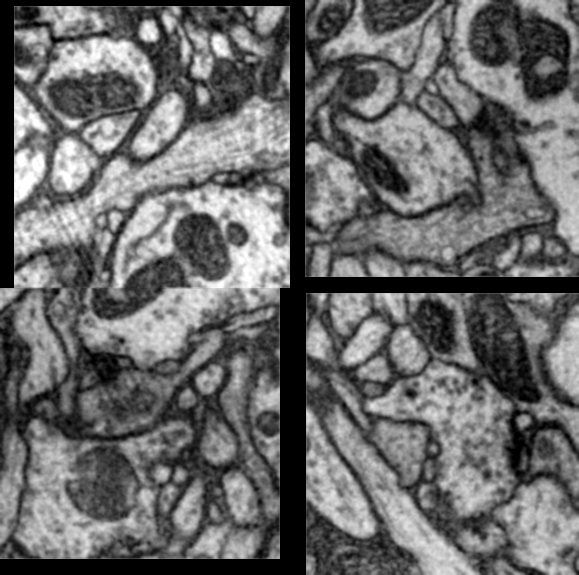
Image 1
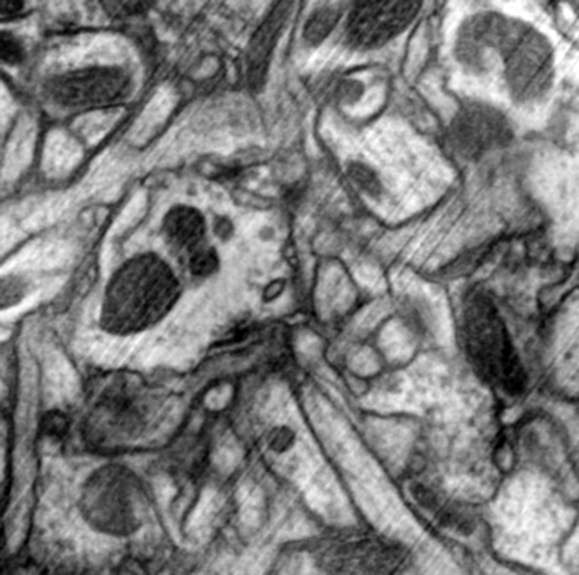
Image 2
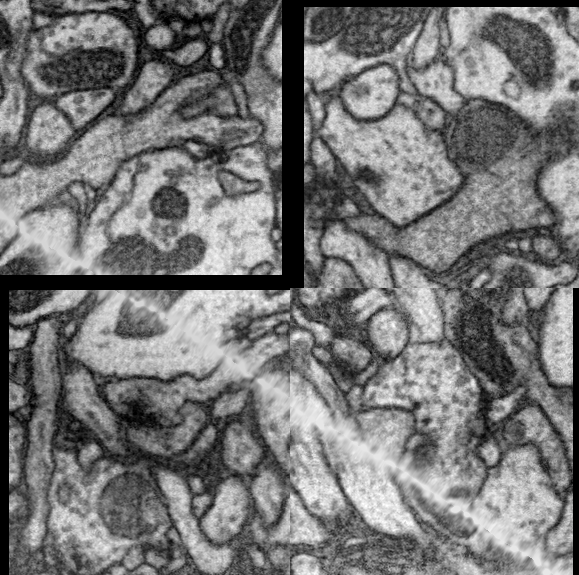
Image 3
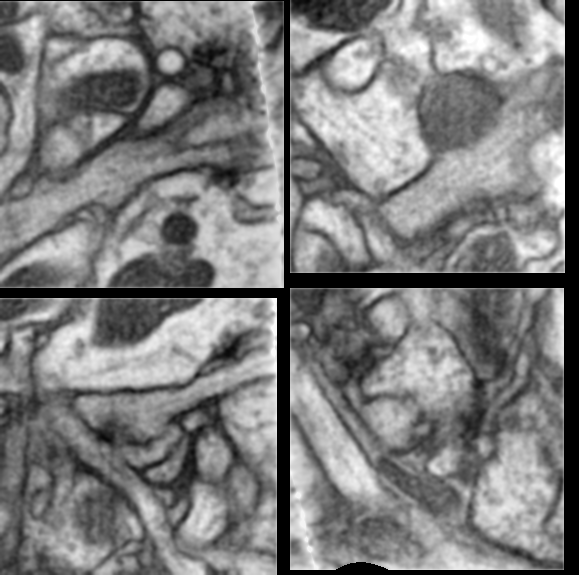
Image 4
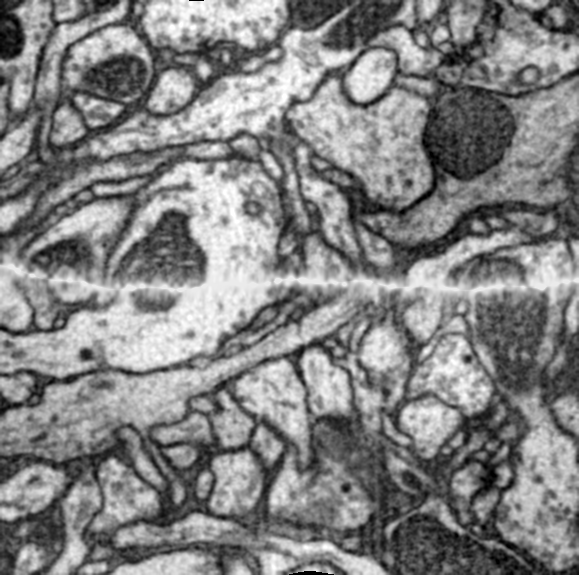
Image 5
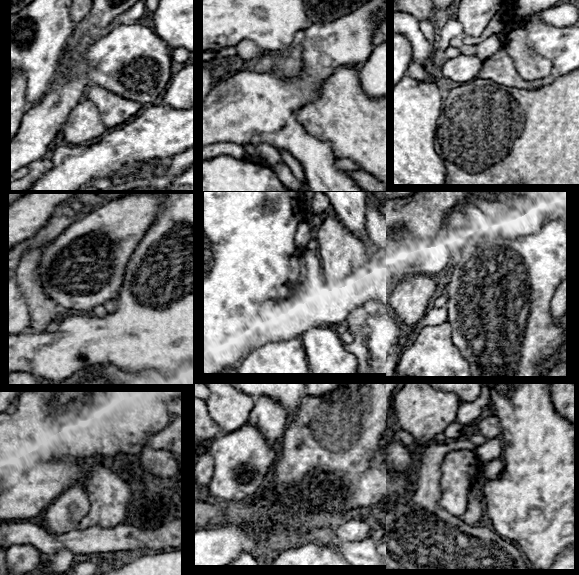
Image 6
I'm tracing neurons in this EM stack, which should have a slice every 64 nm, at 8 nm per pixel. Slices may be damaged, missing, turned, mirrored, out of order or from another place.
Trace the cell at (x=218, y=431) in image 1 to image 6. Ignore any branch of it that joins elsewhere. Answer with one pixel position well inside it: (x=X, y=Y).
(x=229, y=408)

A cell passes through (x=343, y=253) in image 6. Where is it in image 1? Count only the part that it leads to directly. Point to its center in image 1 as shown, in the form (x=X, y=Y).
(x=350, y=304)

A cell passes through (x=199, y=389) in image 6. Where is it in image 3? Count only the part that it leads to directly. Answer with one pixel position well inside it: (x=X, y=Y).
(x=230, y=404)

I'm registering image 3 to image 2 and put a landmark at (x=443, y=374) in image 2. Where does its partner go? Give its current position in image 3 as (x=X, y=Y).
(x=430, y=369)

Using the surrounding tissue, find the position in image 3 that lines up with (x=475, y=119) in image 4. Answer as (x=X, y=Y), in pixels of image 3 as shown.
(x=498, y=145)

